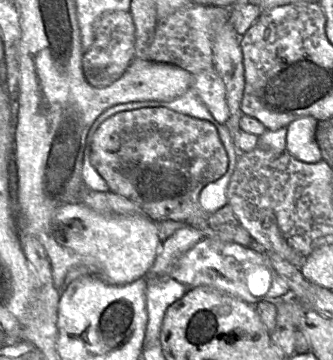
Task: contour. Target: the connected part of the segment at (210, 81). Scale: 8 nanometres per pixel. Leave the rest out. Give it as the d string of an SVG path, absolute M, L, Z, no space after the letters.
M214 66L193 74L192 85L213 118L225 124L229 117L225 84Z

